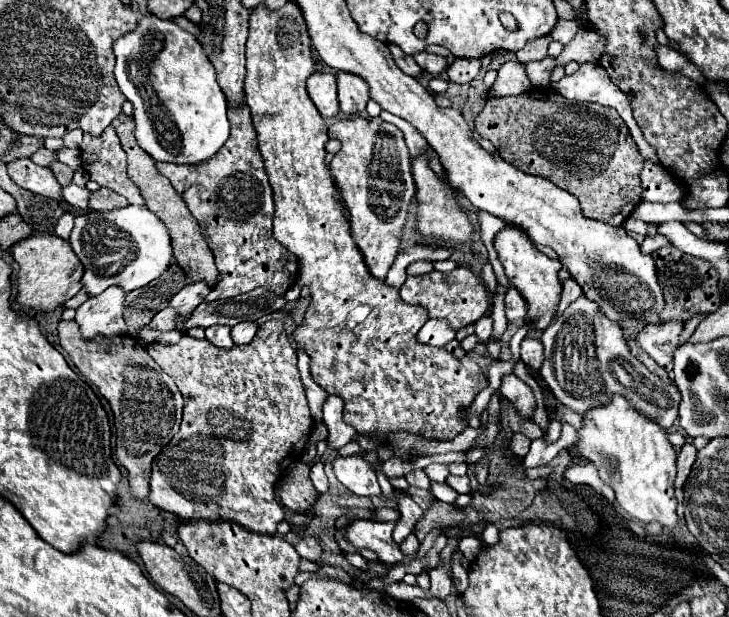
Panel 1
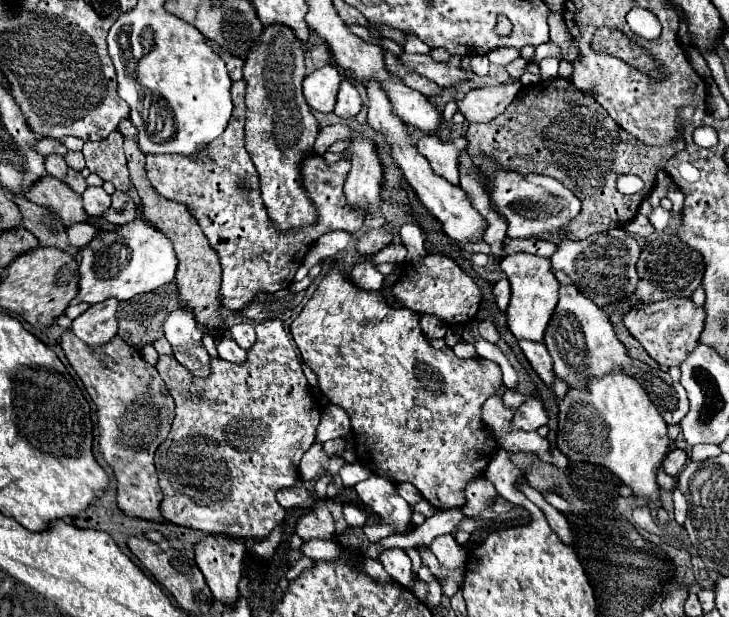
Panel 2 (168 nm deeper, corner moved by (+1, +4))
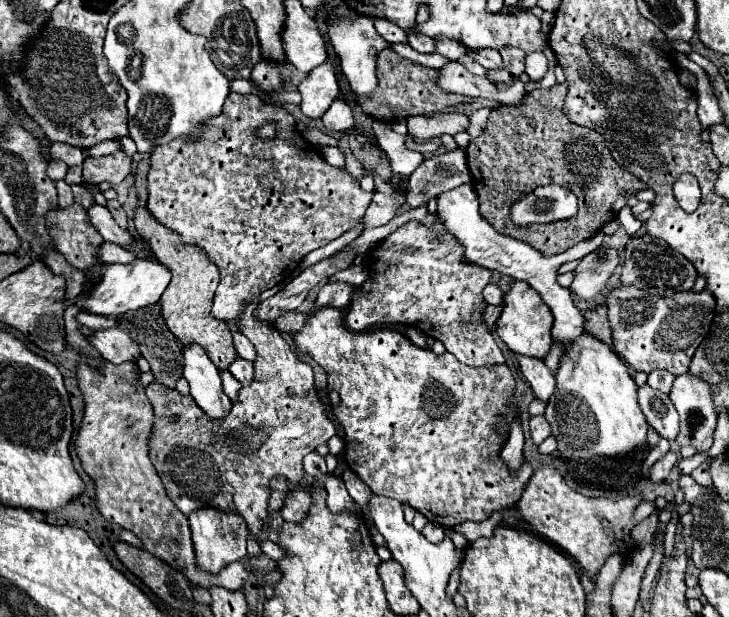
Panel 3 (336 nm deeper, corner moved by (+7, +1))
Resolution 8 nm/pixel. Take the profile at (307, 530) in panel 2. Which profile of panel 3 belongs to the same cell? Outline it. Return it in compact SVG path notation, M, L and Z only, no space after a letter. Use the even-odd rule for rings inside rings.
M290 491L290 497L286 499L284 507L282 507L282 517L288 523L302 523L308 517L308 511L312 507L312 497L308 495L308 491Z

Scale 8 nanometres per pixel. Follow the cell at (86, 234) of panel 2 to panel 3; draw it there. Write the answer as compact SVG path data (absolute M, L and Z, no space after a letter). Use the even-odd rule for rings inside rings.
M110 241L102 243L102 247L98 249L98 257L102 257L102 261L116 261L116 263L126 263L126 261L132 261L132 253L122 249L120 245L114 245Z

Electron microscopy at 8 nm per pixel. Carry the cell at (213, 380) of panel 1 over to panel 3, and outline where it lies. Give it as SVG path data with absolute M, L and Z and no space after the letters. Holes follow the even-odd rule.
M256 299L248 303L244 315L240 317L240 329L248 335L248 339L256 347L254 359L254 381L240 389L236 401L232 403L232 411L222 419L210 419L194 401L192 395L182 395L176 389L170 389L162 383L150 383L146 387L146 395L154 407L156 419L150 435L150 461L162 479L168 497L172 503L188 517L190 513L214 507L220 511L238 513L250 531L248 539L248 555L260 555L258 537L262 535L268 521L268 497L270 497L270 481L276 477L286 477L294 487L304 489L304 469L302 459L318 445L328 443L332 435L336 435L336 427L332 419L324 413L324 407L314 389L312 369L302 363L294 349L282 339L280 331L270 323L260 323L252 317L256 307Z

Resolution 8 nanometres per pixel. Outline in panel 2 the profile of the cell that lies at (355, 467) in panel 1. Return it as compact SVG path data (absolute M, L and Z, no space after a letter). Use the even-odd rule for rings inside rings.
M370 476L354 486L360 500L380 516L380 524L364 528L370 542L378 542L390 534L406 534L412 526L410 504L396 492L396 486L382 476Z

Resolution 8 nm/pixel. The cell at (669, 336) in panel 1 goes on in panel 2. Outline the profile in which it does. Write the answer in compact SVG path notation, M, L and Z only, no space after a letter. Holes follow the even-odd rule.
M670 298L650 304L640 304L622 316L628 332L642 344L642 348L660 364L660 366L680 366L682 360L696 348L700 332L704 328L706 312L702 306L696 306L690 298Z

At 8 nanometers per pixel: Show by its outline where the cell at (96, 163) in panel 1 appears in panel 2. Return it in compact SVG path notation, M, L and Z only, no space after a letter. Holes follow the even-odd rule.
M116 130L102 142L86 142L84 144L84 158L86 168L98 174L102 180L108 180L120 192L130 190L130 178L126 168L126 156L122 150L122 134Z

